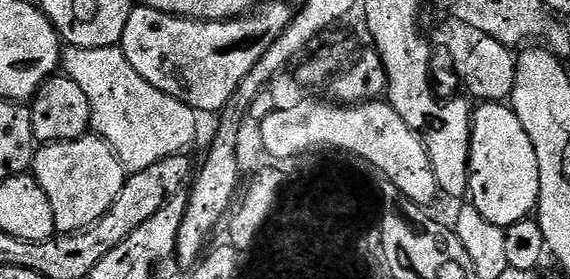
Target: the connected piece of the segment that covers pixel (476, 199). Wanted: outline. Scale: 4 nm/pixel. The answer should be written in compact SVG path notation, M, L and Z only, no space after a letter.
M494 102L477 107L473 111L469 164L469 197L473 206L488 222L506 229L537 209L540 184L538 156L511 107Z

